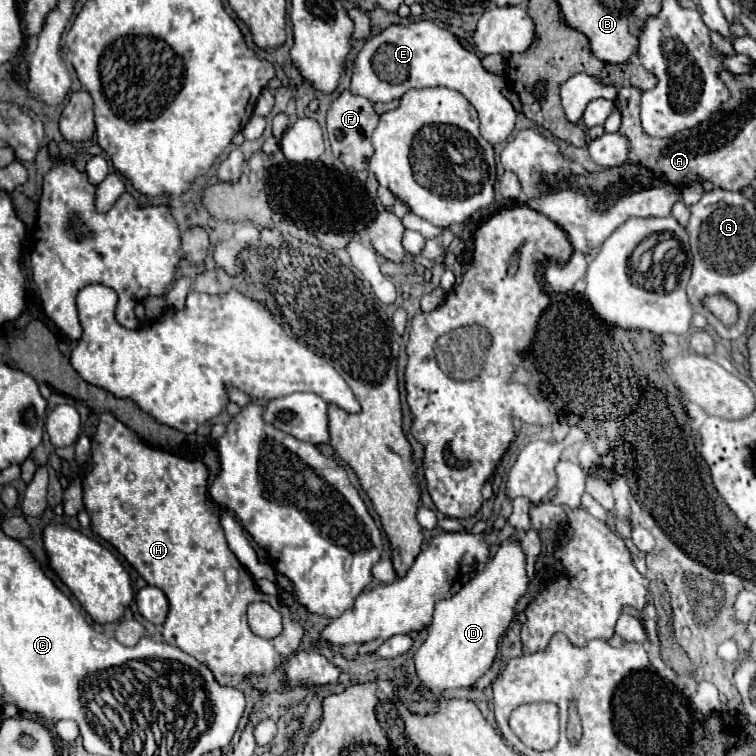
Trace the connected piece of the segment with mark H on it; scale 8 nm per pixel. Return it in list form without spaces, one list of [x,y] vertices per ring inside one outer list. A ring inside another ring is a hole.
[[[104,415],[98,425],[96,445],[92,449],[94,469],[84,477],[84,507],[92,519],[94,533],[108,541],[118,553],[138,571],[148,585],[164,591],[170,611],[162,627],[162,637],[170,645],[192,655],[204,663],[220,685],[228,685],[234,675],[266,675],[298,651],[304,635],[302,627],[292,619],[292,611],[280,601],[278,595],[264,595],[256,589],[250,573],[244,569],[236,555],[228,549],[224,531],[218,517],[206,507],[206,477],[208,469],[200,461],[186,461],[172,453],[146,447],[126,425],[112,415]],[[236,569],[238,579],[228,581],[226,571]],[[254,601],[266,601],[282,615],[282,633],[274,639],[254,635],[246,621],[246,609]]]

